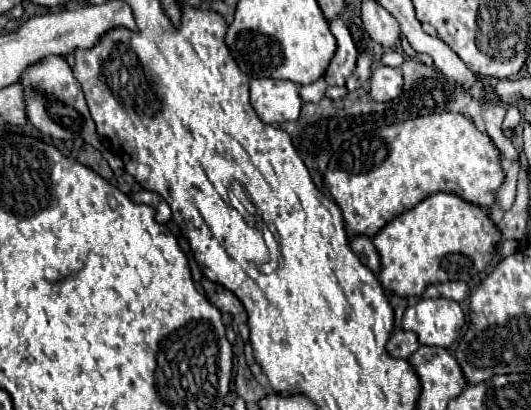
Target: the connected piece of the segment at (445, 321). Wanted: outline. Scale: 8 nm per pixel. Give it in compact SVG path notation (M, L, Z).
M435 297L421 299L417 305L407 307L403 315L403 329L415 331L421 345L449 347L465 323L465 313L459 303Z

